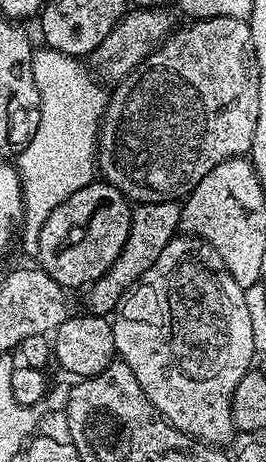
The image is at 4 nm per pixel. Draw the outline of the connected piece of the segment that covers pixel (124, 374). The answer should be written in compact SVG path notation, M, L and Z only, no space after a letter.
M114 360L111 365L90 378L82 378L76 383L77 387L69 394L69 399L65 402L65 419L67 426L101 426L101 410L103 406L109 408L111 418L115 418L115 426L159 426L163 424L165 419L157 409L151 404L151 400L147 400L147 396L143 392L143 388L139 384L139 380L135 380L135 372L131 372L131 368L127 368L127 364L120 360Z

